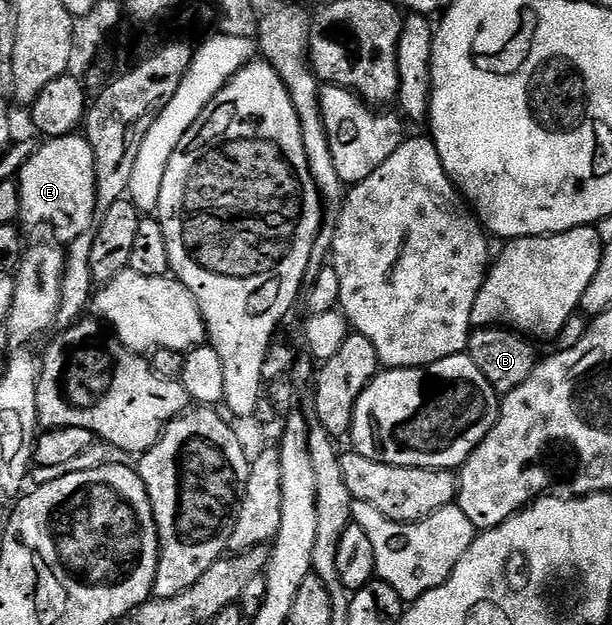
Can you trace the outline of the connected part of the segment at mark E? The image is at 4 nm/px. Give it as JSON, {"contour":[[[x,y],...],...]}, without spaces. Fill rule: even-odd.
{"contour":[[[85,135],[46,138],[39,143],[28,162],[20,169],[16,183],[20,190],[18,220],[27,233],[37,228],[50,228],[59,245],[68,246],[80,234],[91,231],[96,224],[96,158]]]}

